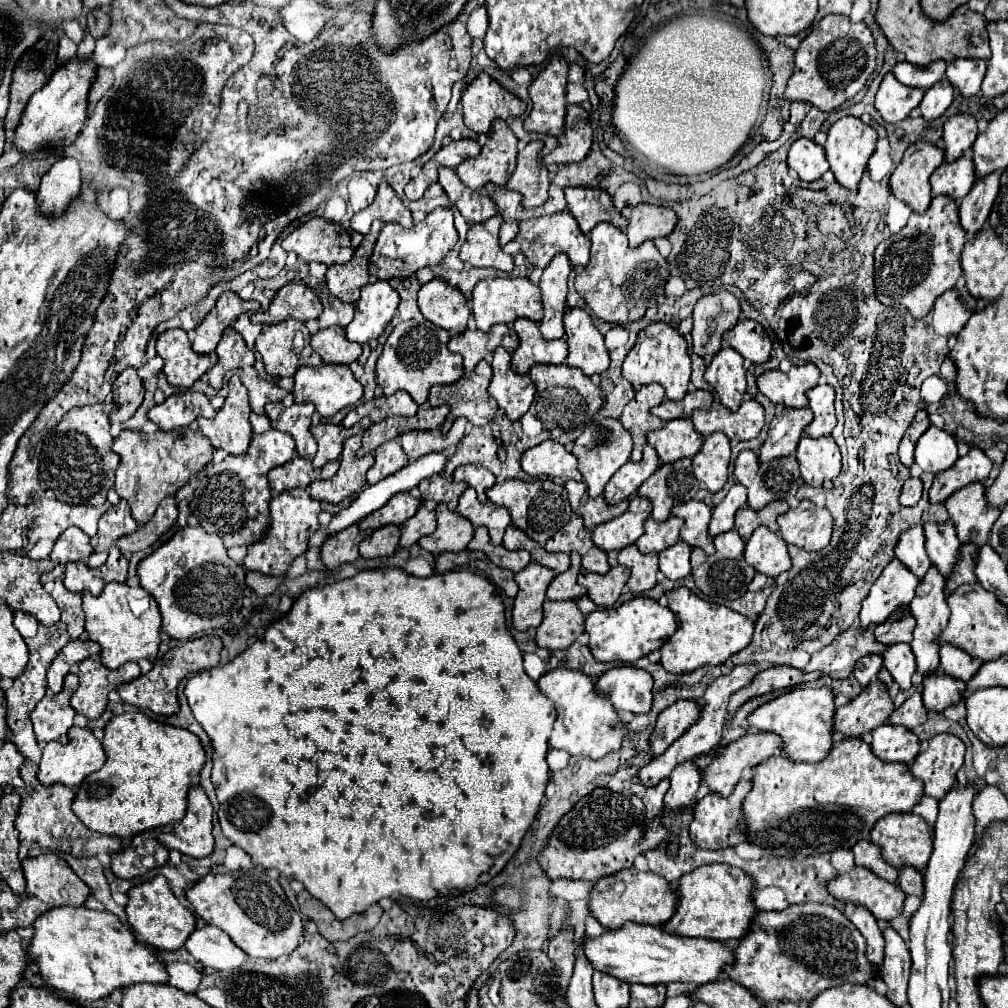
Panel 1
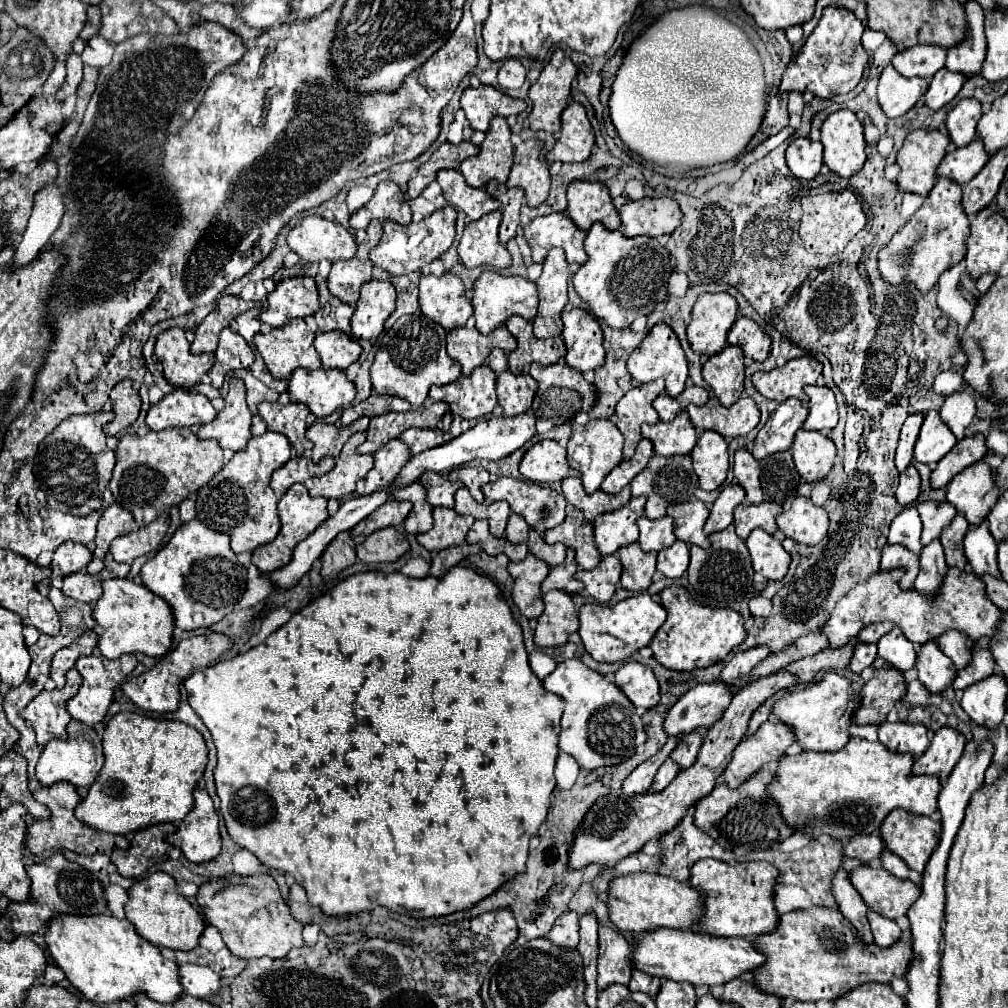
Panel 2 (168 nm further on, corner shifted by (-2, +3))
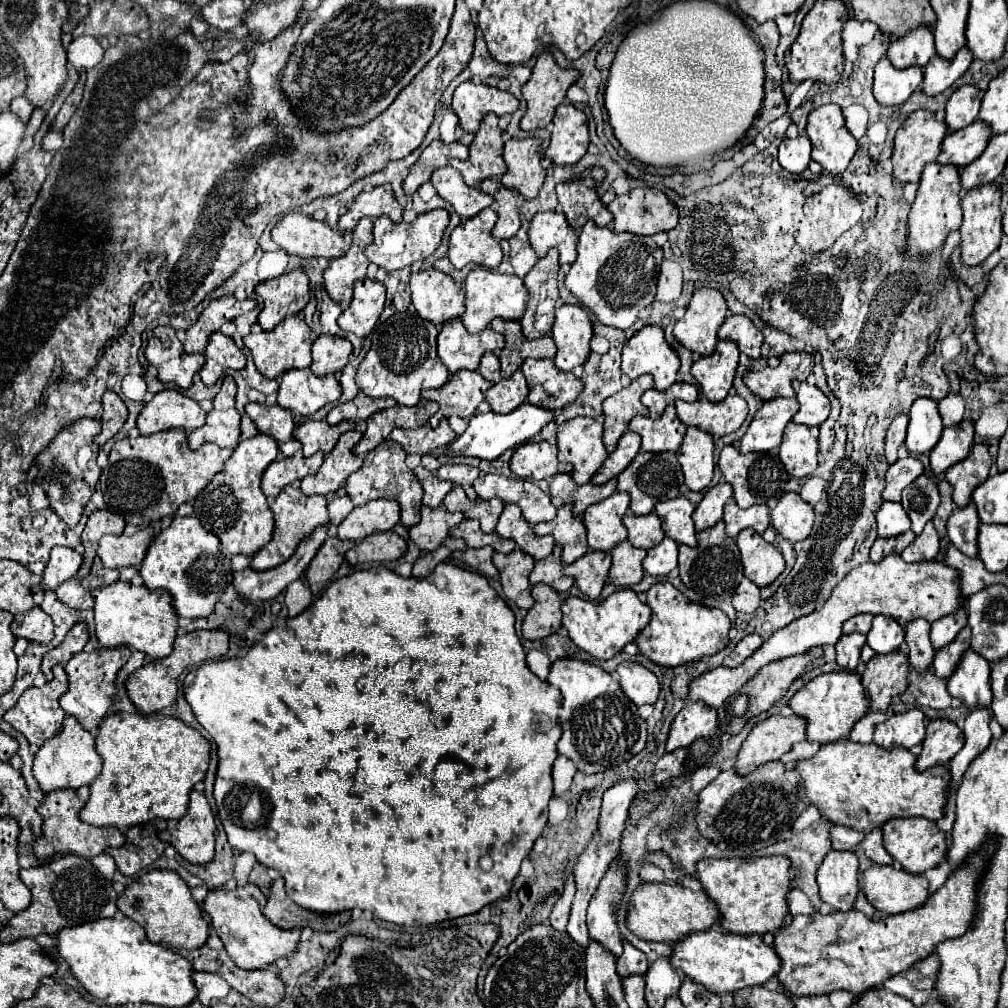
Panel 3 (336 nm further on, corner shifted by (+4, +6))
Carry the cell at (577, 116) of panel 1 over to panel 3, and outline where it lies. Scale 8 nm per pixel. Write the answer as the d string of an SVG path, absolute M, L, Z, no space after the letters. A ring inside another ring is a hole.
M561 104L553 116L551 144L545 156L553 164L575 164L579 162L589 146L587 116L573 104Z

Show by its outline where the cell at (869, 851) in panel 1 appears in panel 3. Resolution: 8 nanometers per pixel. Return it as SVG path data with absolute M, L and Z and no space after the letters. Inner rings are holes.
M835 824L831 828L831 842L833 842L835 850L853 850L863 838L865 838L863 832L851 830L851 828L841 826L841 824Z

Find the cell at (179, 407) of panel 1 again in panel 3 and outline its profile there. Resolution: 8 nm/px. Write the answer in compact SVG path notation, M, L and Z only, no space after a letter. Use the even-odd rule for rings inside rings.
M161 390L147 402L137 418L137 428L143 436L167 428L181 428L191 432L205 424L205 410L191 398L177 390Z

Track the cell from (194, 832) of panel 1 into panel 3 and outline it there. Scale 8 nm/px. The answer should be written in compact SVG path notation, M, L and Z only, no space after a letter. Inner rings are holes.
M193 790L187 814L175 828L158 833L162 841L175 846L175 850L191 864L207 864L215 856L215 816L203 792Z

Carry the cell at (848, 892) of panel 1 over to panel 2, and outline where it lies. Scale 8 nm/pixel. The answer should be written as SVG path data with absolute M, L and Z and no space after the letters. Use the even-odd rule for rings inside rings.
M861 865L849 873L849 879L865 905L887 919L905 915L919 897L919 887L913 881L901 881L879 865Z

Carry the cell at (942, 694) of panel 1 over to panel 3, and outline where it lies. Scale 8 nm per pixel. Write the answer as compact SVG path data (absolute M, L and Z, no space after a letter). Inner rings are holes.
M915 618L915 620L907 622L907 626L905 626L905 642L909 648L909 662L919 672L931 668L931 658L935 654L935 648L929 640L929 628L931 628L931 624L923 618Z

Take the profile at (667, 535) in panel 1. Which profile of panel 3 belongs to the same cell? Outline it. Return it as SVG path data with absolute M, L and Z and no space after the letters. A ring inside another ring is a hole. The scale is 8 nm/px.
M625 514L623 516L623 524L629 532L627 540L631 544L635 544L637 548L653 548L655 544L659 544L665 538L665 532L661 528L659 516L657 514L647 514L647 516L633 516L633 514Z

